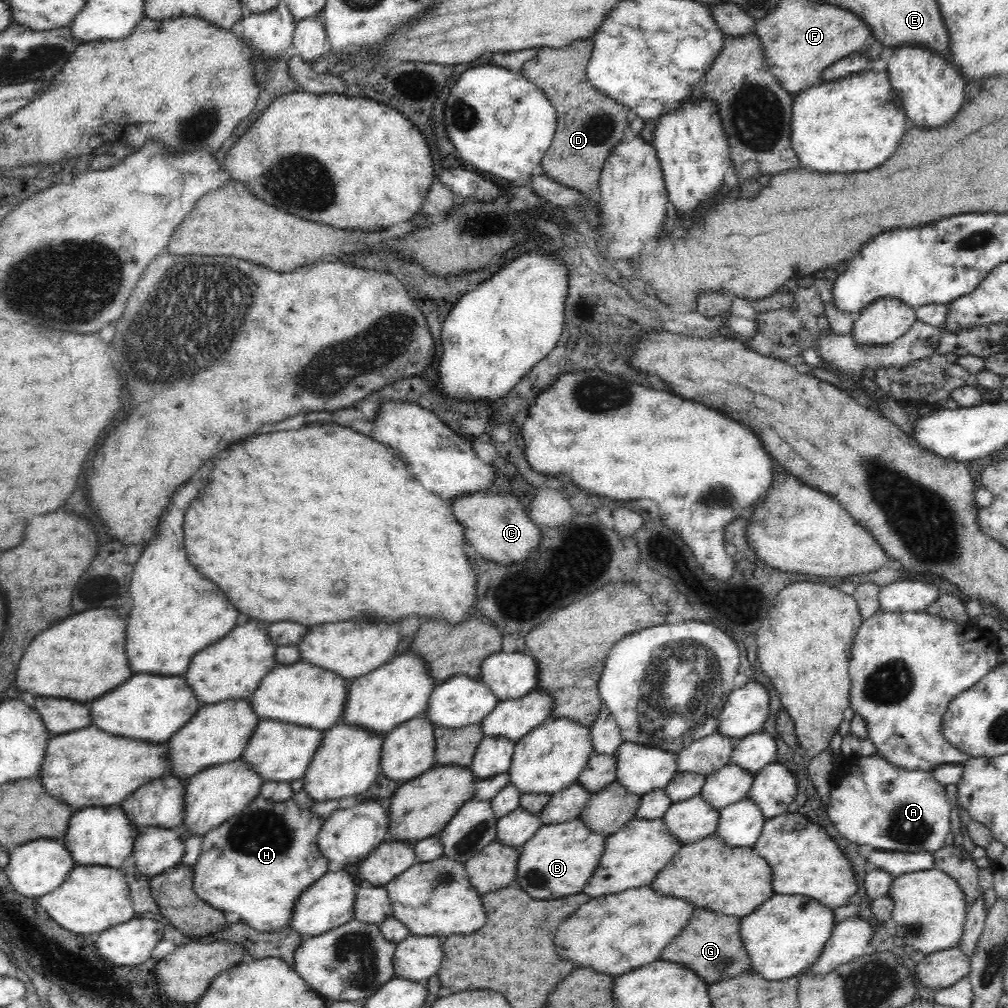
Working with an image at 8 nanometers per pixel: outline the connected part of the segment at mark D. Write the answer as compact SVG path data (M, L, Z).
M578 40L556 50L542 47L520 70L522 76L544 91L558 112L558 130L541 160L539 172L586 194L593 194L599 188L605 160L629 130L633 117L630 109L592 86L586 71L591 54L592 40Z

